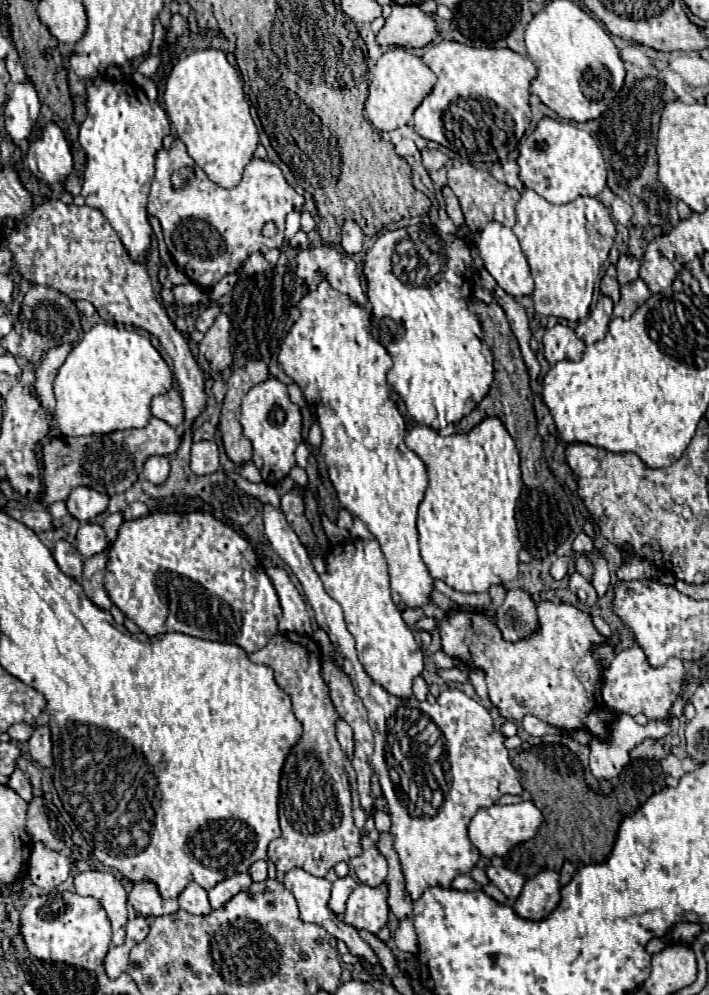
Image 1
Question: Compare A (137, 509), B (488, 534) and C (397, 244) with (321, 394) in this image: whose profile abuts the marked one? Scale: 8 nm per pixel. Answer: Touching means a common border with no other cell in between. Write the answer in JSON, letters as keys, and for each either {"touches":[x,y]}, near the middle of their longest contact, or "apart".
{"A":"apart","B":{"touches":[419,503]},"C":{"touches":[385,350]}}

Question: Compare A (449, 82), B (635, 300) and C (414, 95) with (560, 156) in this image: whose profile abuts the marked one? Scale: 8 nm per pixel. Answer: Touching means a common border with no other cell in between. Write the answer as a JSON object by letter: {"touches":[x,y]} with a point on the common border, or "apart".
{"A":{"touches":[521,137]},"B":"apart","C":"apart"}

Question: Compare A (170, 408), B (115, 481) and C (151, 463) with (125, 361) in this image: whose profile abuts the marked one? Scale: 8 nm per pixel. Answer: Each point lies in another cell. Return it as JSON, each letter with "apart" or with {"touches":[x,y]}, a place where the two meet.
{"A":{"touches":[154,396]},"B":{"touches":[108,432]},"C":"apart"}

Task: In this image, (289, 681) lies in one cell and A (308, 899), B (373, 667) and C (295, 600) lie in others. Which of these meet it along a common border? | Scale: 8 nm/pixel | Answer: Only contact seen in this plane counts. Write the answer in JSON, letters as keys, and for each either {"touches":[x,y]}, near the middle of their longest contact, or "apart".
{"A":{"touches":[303,870]},"B":"apart","C":{"touches":[295,632]}}

